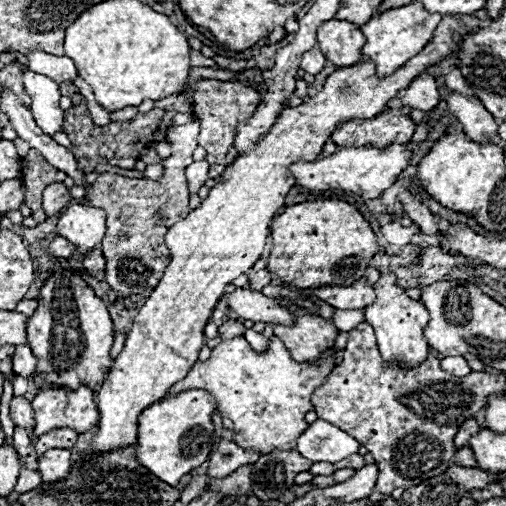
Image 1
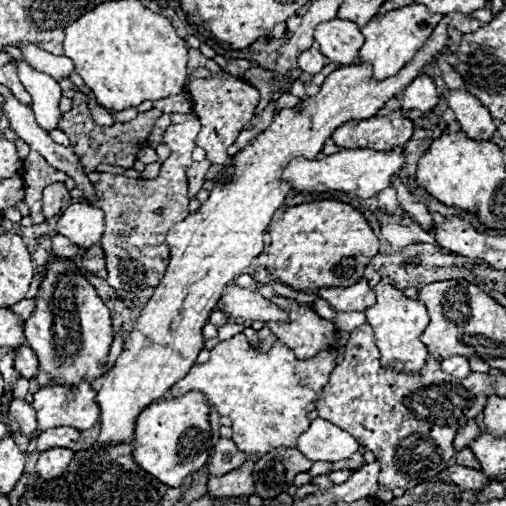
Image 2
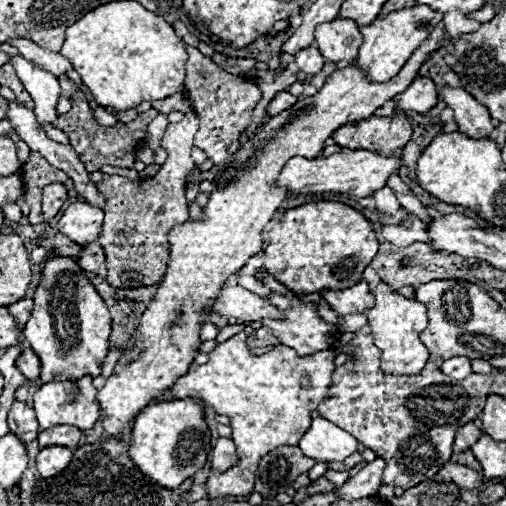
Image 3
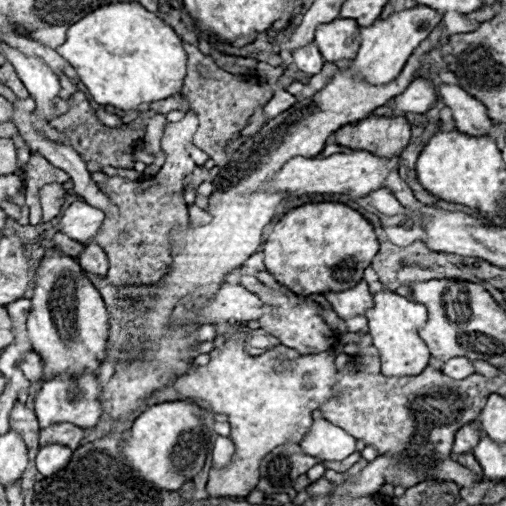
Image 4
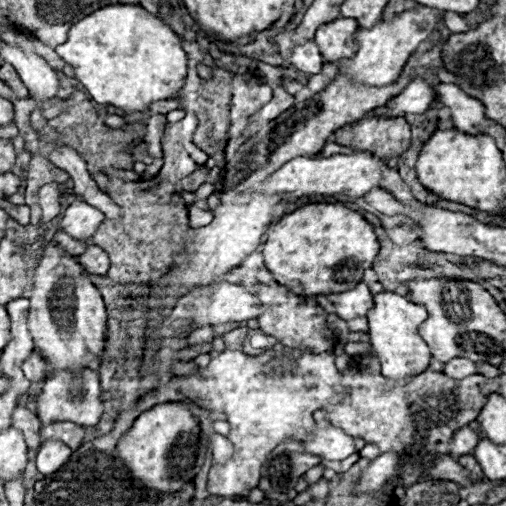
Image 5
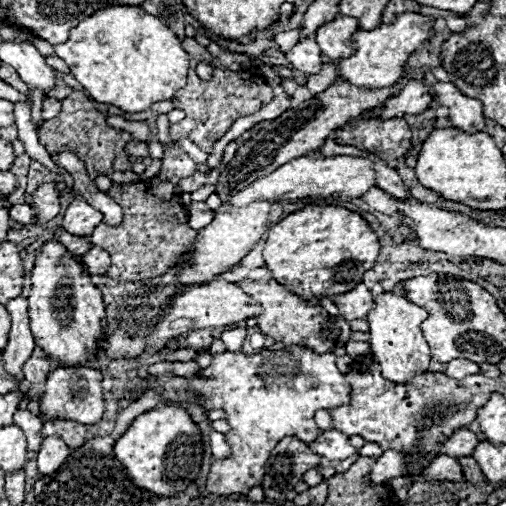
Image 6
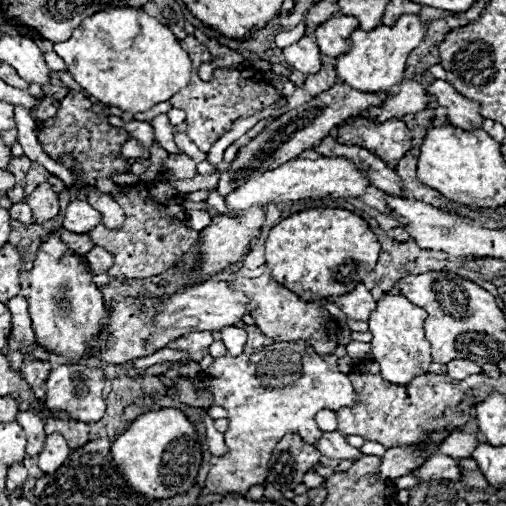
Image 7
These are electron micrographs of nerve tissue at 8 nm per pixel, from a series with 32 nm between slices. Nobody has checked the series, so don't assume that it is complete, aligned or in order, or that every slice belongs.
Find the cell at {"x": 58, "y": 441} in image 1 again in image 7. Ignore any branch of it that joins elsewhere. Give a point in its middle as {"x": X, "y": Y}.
{"x": 77, "y": 433}

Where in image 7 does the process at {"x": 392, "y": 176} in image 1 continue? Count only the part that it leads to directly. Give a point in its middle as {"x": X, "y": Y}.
{"x": 328, "y": 177}

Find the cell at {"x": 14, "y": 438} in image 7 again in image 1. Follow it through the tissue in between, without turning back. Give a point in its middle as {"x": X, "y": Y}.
{"x": 7, "y": 471}

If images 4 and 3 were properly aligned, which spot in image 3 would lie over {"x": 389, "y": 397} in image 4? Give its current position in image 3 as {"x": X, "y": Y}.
{"x": 389, "y": 397}

